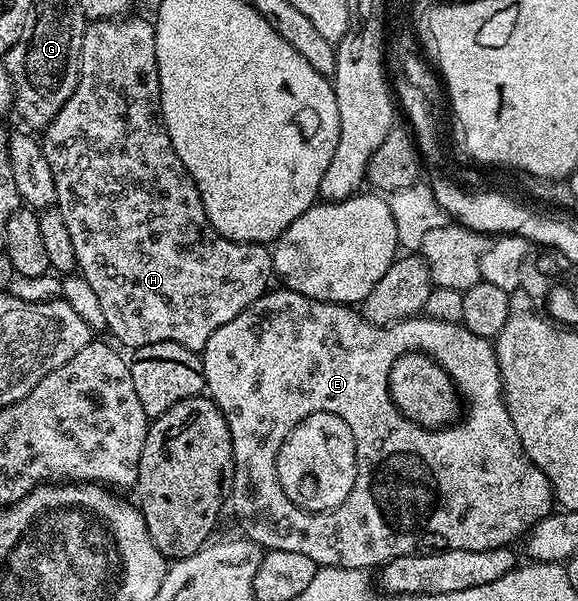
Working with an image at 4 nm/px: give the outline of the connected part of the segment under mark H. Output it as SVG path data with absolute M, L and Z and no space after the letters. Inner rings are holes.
M132 16L116 20L95 20L86 27L81 47L81 73L75 90L71 98L67 98L63 110L59 110L59 114L55 114L53 121L43 129L42 136L45 137L40 137L39 143L47 158L47 166L55 178L57 191L55 207L60 210L67 222L67 231L71 234L71 246L75 246L79 274L99 297L99 306L103 306L105 328L114 336L112 339L118 345L126 344L126 349L129 350L155 342L175 342L179 346L200 353L207 338L211 338L211 334L215 334L219 326L231 322L231 318L235 318L244 308L251 306L260 296L270 291L269 279L272 281L275 276L273 254L264 244L236 244L234 240L223 238L223 234L219 234L205 216L197 183L183 166L179 154L175 154L175 146L171 146L171 138L167 134L165 123L161 121L161 83L155 50L156 27L150 21L148 24L147 21Z

